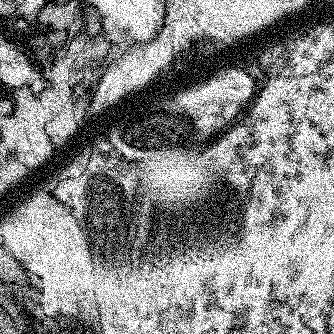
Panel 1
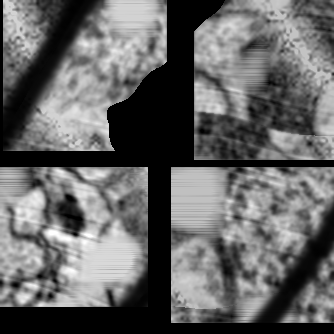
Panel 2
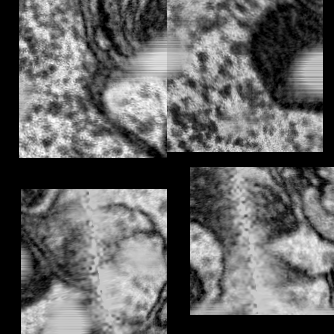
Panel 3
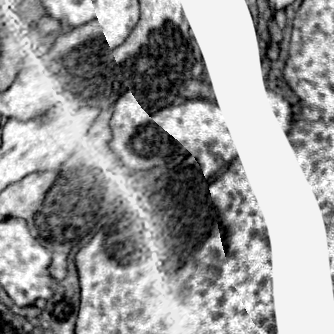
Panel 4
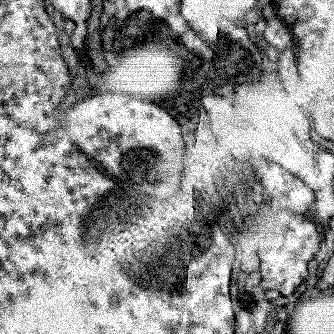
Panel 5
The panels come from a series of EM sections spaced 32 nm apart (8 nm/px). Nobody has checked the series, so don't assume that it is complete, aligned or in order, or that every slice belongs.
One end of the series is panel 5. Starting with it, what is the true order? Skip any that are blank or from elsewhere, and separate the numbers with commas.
5, 4, 3, 2, 1

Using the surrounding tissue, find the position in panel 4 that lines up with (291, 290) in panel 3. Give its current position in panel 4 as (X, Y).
(38, 131)

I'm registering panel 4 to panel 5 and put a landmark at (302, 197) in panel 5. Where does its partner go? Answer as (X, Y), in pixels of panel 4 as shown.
(0, 209)

